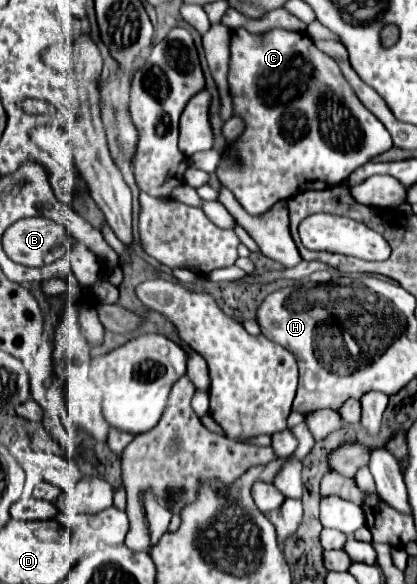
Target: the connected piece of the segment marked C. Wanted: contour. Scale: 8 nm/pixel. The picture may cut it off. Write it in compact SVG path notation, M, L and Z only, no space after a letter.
M236 28L230 38L228 88L234 104L234 116L244 120L244 132L222 156L216 176L222 186L234 192L236 200L250 214L264 214L278 200L300 192L324 190L342 184L354 168L392 148L392 138L384 124L366 110L338 70L338 64L328 54L320 52L306 32L274 30L266 36L252 36L246 28Z

